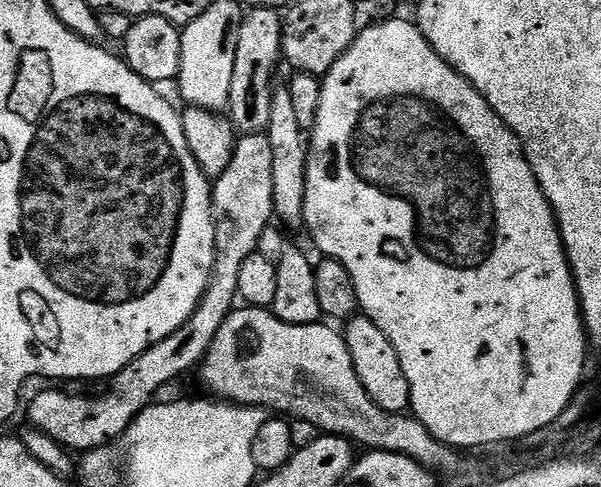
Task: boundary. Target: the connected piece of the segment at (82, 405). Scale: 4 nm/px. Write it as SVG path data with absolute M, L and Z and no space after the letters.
M265 133L244 134L234 143L234 155L232 164L224 168L219 178L213 179L212 193L214 195L214 227L216 228L216 252L214 253L214 271L210 277L210 286L206 289L206 295L196 312L181 326L172 336L160 340L152 348L148 348L132 364L125 366L120 373L114 375L111 388L107 394L98 394L95 398L89 398L86 394L69 394L66 390L42 390L30 402L26 414L29 425L35 426L40 432L47 434L65 446L67 451L74 450L98 450L109 442L117 443L122 435L129 430L135 416L146 406L151 405L154 393L161 386L177 380L181 374L186 374L190 369L201 367L206 354L212 348L216 340L216 332L224 324L224 320L232 313L238 298L238 277L240 276L240 264L248 260L248 256L256 253L260 244L260 236L264 236L264 228L268 228L274 221L274 197L272 196L272 144L266 139Z

